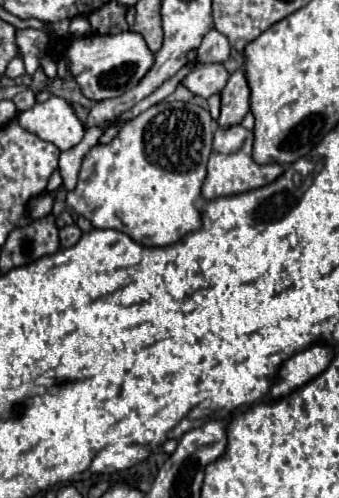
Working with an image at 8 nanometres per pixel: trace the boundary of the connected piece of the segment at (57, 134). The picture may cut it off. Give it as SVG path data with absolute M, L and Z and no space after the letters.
M56 95L20 113L18 121L26 131L32 131L40 139L54 143L60 151L78 145L84 137L84 127L74 109Z

